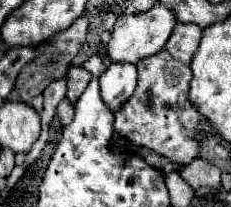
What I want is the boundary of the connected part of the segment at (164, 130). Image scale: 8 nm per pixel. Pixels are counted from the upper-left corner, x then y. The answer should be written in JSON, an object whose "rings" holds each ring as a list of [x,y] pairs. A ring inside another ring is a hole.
{"rings":[[[161,51],[145,61],[139,61],[137,73],[139,79],[135,93],[129,97],[123,109],[115,113],[115,131],[127,137],[135,147],[147,147],[169,161],[189,165],[197,157],[199,143],[195,141],[195,135],[201,131],[201,123],[205,121],[205,117],[199,115],[187,97],[189,81],[193,77],[189,65]]]}

